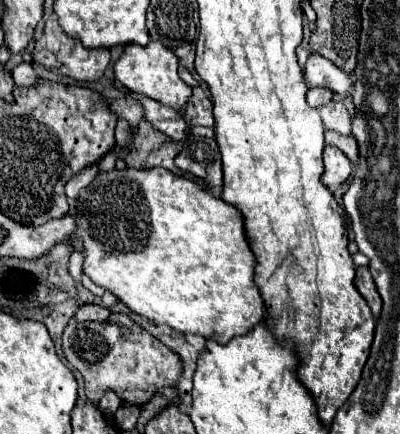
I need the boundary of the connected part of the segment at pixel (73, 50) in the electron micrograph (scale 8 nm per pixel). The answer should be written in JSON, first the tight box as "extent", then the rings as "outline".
{"extent":[32,16,110,82],"outline":[[[50,16],[50,18],[46,20],[42,38],[38,38],[38,40],[34,42],[32,62],[34,62],[34,64],[40,64],[40,66],[44,66],[44,68],[52,68],[52,70],[56,70],[56,66],[58,66],[58,74],[70,76],[70,78],[74,78],[74,80],[78,80],[78,82],[92,82],[92,80],[98,80],[98,78],[104,74],[104,70],[106,70],[106,66],[108,66],[108,62],[110,62],[110,50],[106,50],[106,48],[96,48],[96,50],[84,48],[80,40],[70,38],[70,36],[60,28],[56,16]]]}

